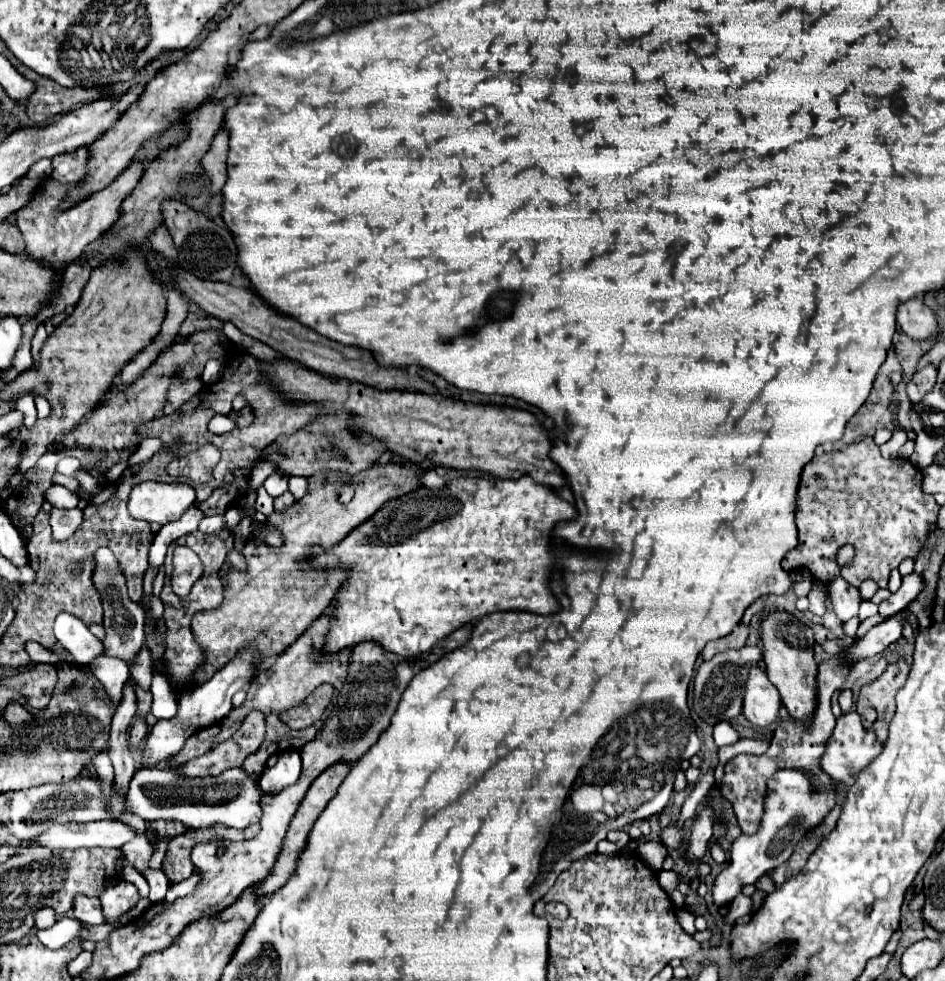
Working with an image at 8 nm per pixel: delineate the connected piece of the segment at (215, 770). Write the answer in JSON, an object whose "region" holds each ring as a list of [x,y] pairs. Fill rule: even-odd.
{"region":[[[253,710],[251,714],[247,714],[247,718],[241,722],[239,730],[231,738],[215,744],[202,756],[185,764],[173,766],[171,770],[185,778],[218,776],[227,768],[243,766],[247,756],[255,754],[263,742],[265,742],[265,716]]]}

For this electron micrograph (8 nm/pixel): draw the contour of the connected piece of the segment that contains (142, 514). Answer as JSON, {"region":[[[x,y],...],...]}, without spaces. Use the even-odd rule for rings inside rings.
{"region":[[[141,482],[129,494],[129,514],[137,520],[167,524],[179,520],[195,502],[195,490],[187,482]]]}

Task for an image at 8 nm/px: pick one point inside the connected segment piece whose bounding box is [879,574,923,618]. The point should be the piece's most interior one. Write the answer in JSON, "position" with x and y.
{"position":[913,584]}

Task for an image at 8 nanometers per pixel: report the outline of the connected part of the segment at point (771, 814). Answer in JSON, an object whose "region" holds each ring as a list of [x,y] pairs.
{"region":[[[779,770],[775,778],[767,782],[767,790],[769,792],[765,800],[765,814],[761,820],[761,830],[757,830],[757,834],[753,836],[741,834],[733,842],[729,866],[721,870],[719,876],[715,878],[711,894],[717,906],[727,906],[737,894],[741,894],[743,886],[755,884],[765,872],[787,862],[797,842],[811,828],[823,822],[823,818],[829,814],[829,810],[835,806],[835,800],[837,800],[835,786],[829,792],[813,792],[809,780],[801,772],[795,772],[795,770]]]}

